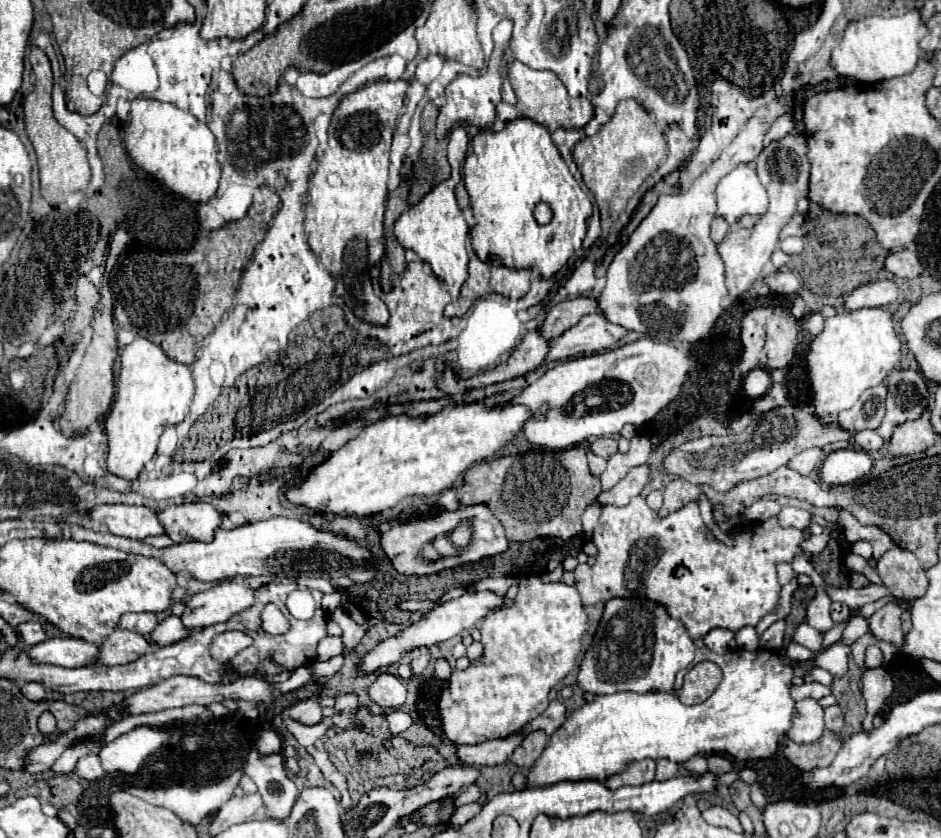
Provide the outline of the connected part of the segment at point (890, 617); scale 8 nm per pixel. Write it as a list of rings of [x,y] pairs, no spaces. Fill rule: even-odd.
[[[889,603],[879,611],[875,611],[875,615],[869,619],[869,629],[877,639],[887,641],[901,649],[905,643],[901,631],[901,607],[897,603]]]

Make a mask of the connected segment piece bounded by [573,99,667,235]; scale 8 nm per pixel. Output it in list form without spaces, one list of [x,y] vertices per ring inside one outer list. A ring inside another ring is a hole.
[[[635,99],[621,101],[611,121],[603,125],[597,135],[585,137],[575,145],[573,159],[583,175],[585,185],[597,199],[601,211],[603,235],[609,233],[615,217],[623,211],[625,201],[619,199],[629,199],[633,191],[639,189],[641,183],[651,173],[655,173],[665,155],[667,155],[665,135],[659,131],[649,113]]]

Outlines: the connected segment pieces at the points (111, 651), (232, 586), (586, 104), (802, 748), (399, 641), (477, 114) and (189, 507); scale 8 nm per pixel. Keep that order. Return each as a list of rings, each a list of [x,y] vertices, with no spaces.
[[[115,629],[105,643],[101,643],[101,661],[105,665],[123,665],[129,661],[135,661],[137,657],[151,651],[155,645],[147,641],[145,635],[127,631],[127,629]]]
[[[235,581],[217,583],[211,589],[193,595],[187,601],[181,619],[189,629],[201,629],[213,623],[223,623],[229,617],[253,607],[255,591],[257,589]]]
[[[521,61],[509,63],[509,81],[517,95],[517,111],[519,117],[527,117],[543,127],[547,127],[551,133],[559,127],[563,129],[581,129],[591,117],[593,117],[593,105],[585,97],[571,97],[561,83],[561,79],[553,71],[537,71]]]
[[[825,731],[823,737],[811,745],[797,745],[789,739],[783,739],[785,757],[800,772],[809,772],[817,767],[827,767],[835,759],[835,753],[839,749],[841,749],[841,741],[831,731]]]
[[[477,591],[477,593],[465,593],[457,599],[451,599],[447,603],[443,603],[441,607],[421,615],[419,621],[415,621],[413,625],[409,625],[405,631],[401,631],[397,637],[391,637],[391,639],[385,639],[381,641],[371,653],[367,653],[361,661],[361,665],[357,667],[359,673],[371,673],[375,671],[377,667],[385,667],[385,665],[391,665],[391,663],[399,663],[401,655],[405,651],[411,651],[415,647],[423,647],[423,645],[435,645],[439,641],[447,641],[447,639],[453,639],[457,637],[461,631],[473,627],[477,621],[481,621],[489,611],[501,607],[505,603],[505,597],[493,593],[493,591]]]
[[[503,19],[493,29],[493,43],[495,43],[495,47],[493,47],[493,53],[491,53],[491,57],[487,61],[487,69],[479,77],[459,75],[455,81],[451,81],[451,85],[445,91],[447,103],[439,111],[439,117],[437,117],[437,139],[443,139],[447,135],[447,131],[451,129],[451,125],[455,125],[455,123],[471,123],[471,125],[475,125],[479,129],[489,129],[493,125],[493,121],[495,121],[495,107],[501,101],[499,65],[501,65],[503,51],[507,49],[507,43],[511,39],[511,31],[513,31],[511,19]]]
[[[203,501],[171,505],[161,511],[161,523],[165,525],[167,535],[177,543],[213,541],[223,517],[225,513]]]

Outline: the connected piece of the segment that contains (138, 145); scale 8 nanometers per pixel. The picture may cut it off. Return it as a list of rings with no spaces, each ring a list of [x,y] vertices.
[[[137,97],[131,101],[129,121],[123,130],[123,144],[135,165],[163,181],[171,191],[195,203],[209,201],[215,195],[221,177],[215,137],[195,115],[169,103]]]

